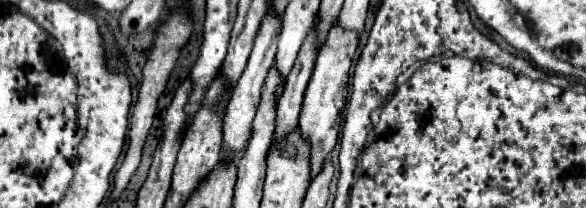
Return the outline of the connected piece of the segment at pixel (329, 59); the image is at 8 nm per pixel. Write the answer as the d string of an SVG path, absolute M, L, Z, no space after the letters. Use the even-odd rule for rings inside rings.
M337 26L329 32L329 38L325 46L319 50L317 60L315 60L315 70L309 80L309 86L305 90L303 98L303 108L299 114L299 132L309 140L309 148L313 152L309 154L309 168L313 168L313 176L317 176L323 168L323 162L327 156L333 152L337 144L337 134L339 134L339 124L341 124L341 110L347 100L347 80L349 80L349 68L351 68L351 58L357 48L357 34L355 32L345 32Z

